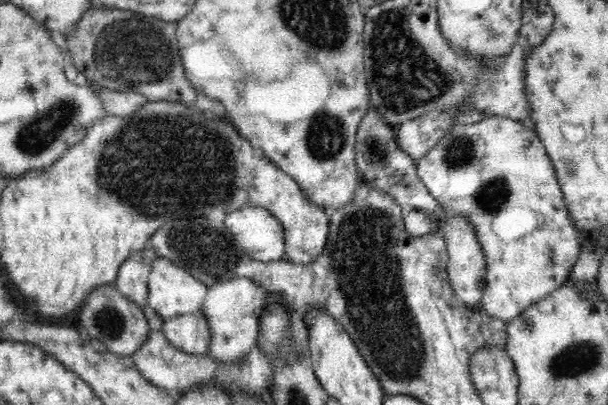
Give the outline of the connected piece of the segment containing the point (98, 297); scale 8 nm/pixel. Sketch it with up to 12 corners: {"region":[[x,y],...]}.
{"region":[[115,284],[94,288],[80,326],[107,351],[131,355],[150,328]]}

